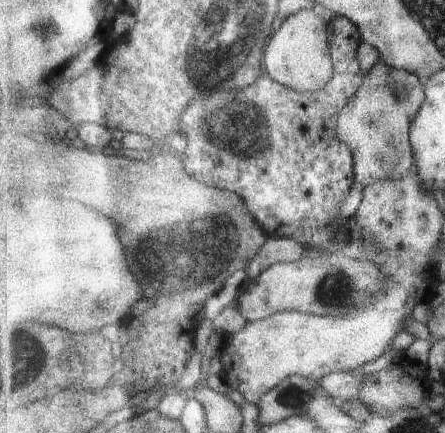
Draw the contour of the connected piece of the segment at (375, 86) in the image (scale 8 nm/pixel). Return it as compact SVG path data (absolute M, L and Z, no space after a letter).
M384 60L367 76L361 93L340 116L339 137L353 150L357 180L365 187L378 182L406 178L416 170L411 128L426 102L426 90L419 75L398 70Z

